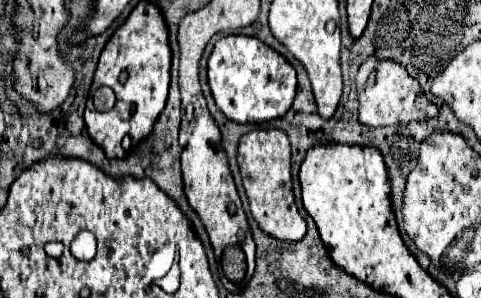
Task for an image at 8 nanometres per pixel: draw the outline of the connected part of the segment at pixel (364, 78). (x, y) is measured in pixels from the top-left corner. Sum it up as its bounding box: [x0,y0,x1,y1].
[357,58,437,128]

